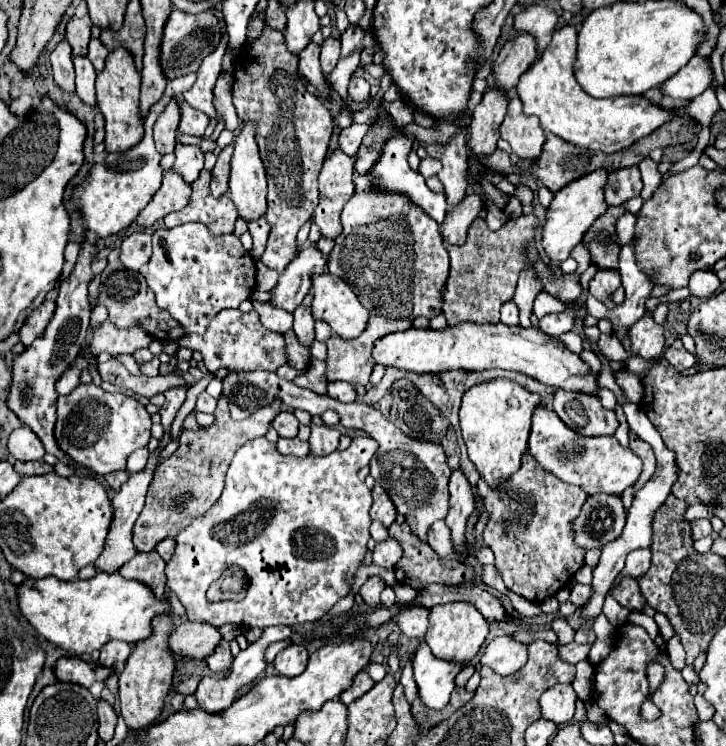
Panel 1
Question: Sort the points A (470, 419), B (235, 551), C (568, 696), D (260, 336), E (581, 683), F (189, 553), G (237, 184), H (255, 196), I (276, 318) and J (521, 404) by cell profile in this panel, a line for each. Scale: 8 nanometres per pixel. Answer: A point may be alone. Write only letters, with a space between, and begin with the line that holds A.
A J
B F
C
D
E
G H
I

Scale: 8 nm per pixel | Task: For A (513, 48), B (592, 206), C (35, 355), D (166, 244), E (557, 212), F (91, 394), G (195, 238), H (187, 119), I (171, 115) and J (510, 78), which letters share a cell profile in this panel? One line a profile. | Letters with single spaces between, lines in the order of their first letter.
A J
B E
C
D G
F
H
I

